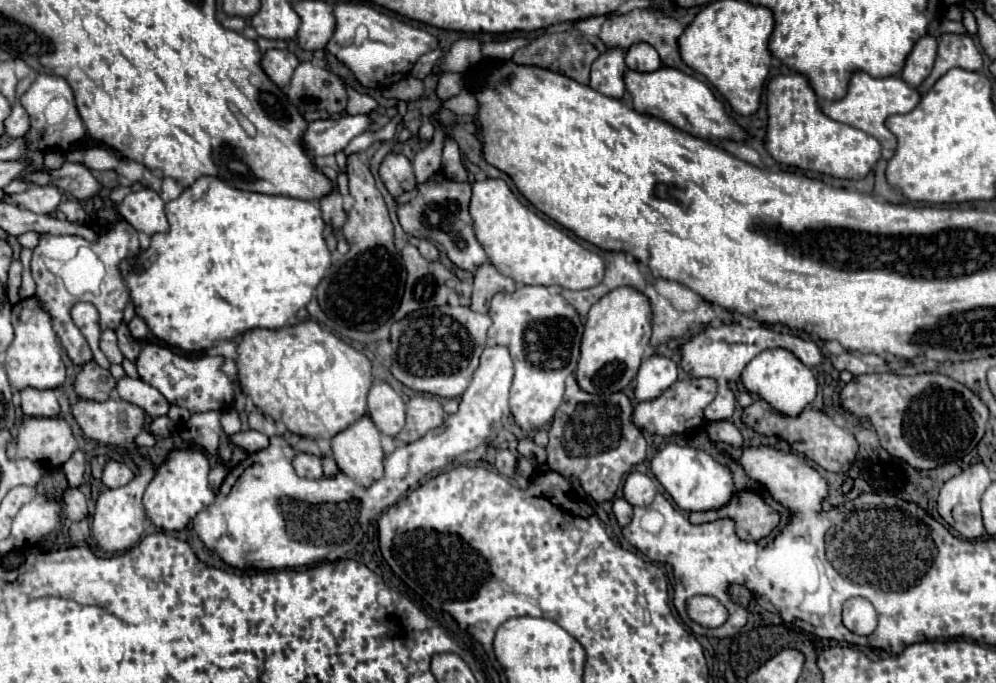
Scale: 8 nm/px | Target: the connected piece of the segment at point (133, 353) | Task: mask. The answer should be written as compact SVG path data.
M124 322L116 328L116 336L118 336L118 346L120 346L122 354L130 362L134 362L138 358L138 354L140 354L140 342L128 334L128 326Z

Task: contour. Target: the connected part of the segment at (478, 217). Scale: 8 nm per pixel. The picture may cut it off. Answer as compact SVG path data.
M486 178L474 182L470 216L474 218L478 242L484 246L488 260L500 270L500 274L510 276L520 284L562 286L568 290L586 290L602 282L602 258L580 246L564 230L528 210L518 198L514 198L504 180Z

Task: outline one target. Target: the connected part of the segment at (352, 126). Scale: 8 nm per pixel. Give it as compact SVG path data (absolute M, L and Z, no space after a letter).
M342 116L338 120L312 120L304 134L302 134L302 146L306 154L310 156L330 156L338 150L344 150L346 144L366 132L370 126L368 116Z

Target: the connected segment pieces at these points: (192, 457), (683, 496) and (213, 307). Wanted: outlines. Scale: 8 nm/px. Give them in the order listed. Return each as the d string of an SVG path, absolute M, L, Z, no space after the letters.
M198 448L172 450L166 462L156 470L156 476L144 492L144 508L148 518L162 530L182 530L200 510L214 502L214 492L208 484L210 462Z
M668 444L666 448L658 450L650 462L654 476L658 482L666 488L666 492L674 498L678 508L696 512L696 510L712 510L728 504L732 498L732 476L730 470L722 464L718 464L712 456L708 456L704 450Z
M202 176L192 186L188 186L176 200L166 204L166 216L170 222L170 230L166 234L154 234L150 240L150 248L134 258L126 258L120 262L122 278L130 290L130 296L136 306L136 314L142 316L148 324L148 328L156 334L156 338L164 340L166 344L180 348L184 352L202 352L208 350L216 340L232 340L236 334L248 332L252 328L266 328L266 330L278 330L282 328L292 316L298 314L300 308L304 308L310 298L314 296L316 286L322 282L326 270L332 266L332 254L326 246L324 238L324 218L316 202L310 200L298 200L298 198L284 198L284 196L268 196L258 192L244 192L238 188L228 186L224 180L216 176Z

